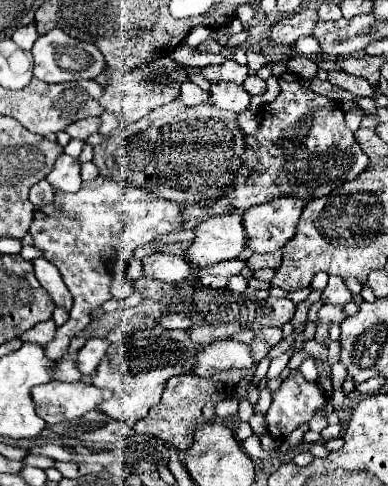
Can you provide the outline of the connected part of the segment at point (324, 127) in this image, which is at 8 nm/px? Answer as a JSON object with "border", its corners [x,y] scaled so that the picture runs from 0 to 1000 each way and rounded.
{"border":[[[719,160],[719,181],[719,198],[678,226],[668,267],[631,280],[626,342],[611,358],[606,387],[534,424],[472,424],[466,440],[477,453],[508,444],[580,444],[601,432],[637,432],[719,403],[760,403],[796,416],[915,370],[946,346],[951,325],[915,292],[910,272],[889,259],[879,214],[812,193],[776,165],[735,169]]]}

